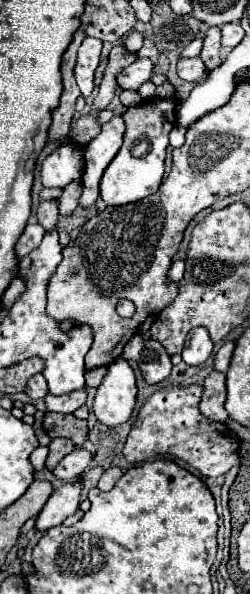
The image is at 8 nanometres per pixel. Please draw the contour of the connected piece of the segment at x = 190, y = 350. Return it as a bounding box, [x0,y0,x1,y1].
[181,327,213,365]

